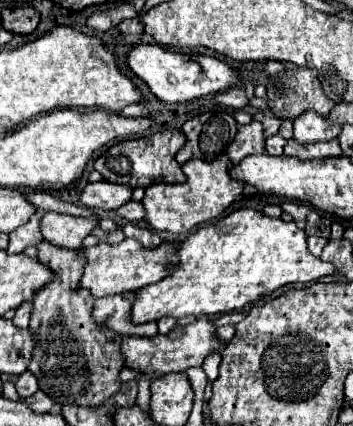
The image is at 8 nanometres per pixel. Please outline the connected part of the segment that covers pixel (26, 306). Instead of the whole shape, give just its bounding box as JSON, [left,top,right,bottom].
[14,302,32,328]

